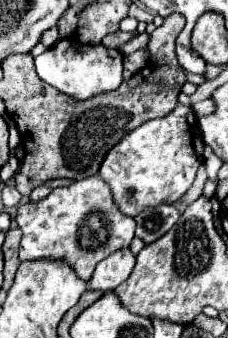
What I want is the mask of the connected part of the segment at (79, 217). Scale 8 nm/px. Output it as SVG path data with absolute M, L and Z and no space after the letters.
M97 175L73 181L67 187L57 187L51 191L51 195L47 195L45 199L41 199L37 203L29 201L25 205L19 205L17 207L17 225L23 231L23 239L21 239L21 247L19 247L21 261L41 259L41 257L53 257L53 259L61 257L61 259L67 259L69 265L75 269L75 273L85 281L91 277L95 265L101 259L109 257L117 249L129 247L131 239L135 237L135 219L123 215L117 209L117 205L113 205L109 185Z

